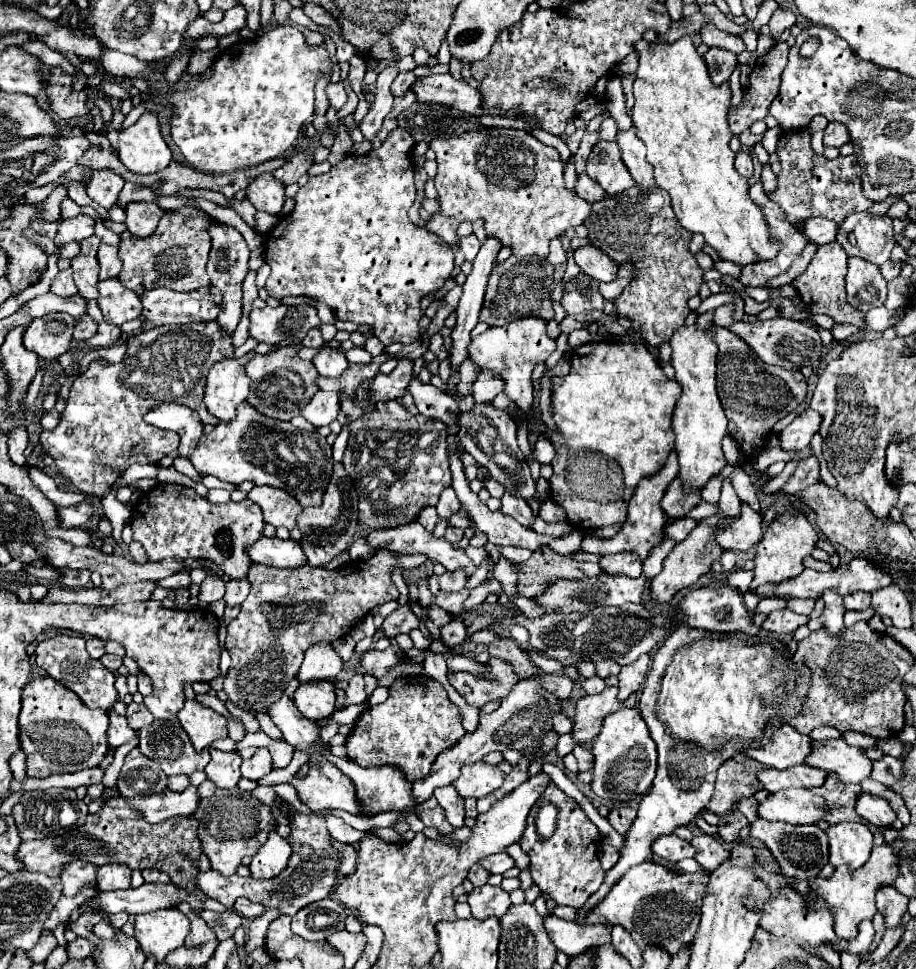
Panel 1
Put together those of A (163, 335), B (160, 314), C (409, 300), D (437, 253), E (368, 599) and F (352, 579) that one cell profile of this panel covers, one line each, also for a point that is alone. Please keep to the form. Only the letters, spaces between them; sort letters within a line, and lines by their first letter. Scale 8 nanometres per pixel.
A
B
C D
E F

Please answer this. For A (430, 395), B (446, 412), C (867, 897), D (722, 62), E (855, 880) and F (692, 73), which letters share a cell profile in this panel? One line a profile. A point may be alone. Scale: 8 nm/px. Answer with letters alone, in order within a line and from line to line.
A B
C E
D
F

